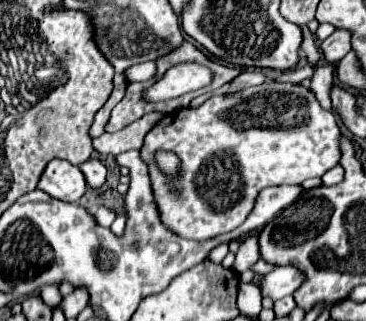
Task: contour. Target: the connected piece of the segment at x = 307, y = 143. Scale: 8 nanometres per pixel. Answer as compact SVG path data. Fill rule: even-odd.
M267 80L263 82L261 86L253 86L253 88L245 88L241 92L235 92L235 94L225 94L225 96L213 96L209 98L205 104L201 104L199 108L183 108L183 110L177 110L173 114L167 114L165 118L161 118L155 128L151 128L145 136L145 142L141 146L141 158L143 162L147 162L147 168L149 168L149 176L151 176L151 188L153 188L153 194L155 194L155 206L159 210L159 216L163 218L163 224L179 234L181 238L187 238L187 240L209 240L209 238L215 238L219 234L225 234L225 232L231 232L235 230L239 224L243 224L243 220L247 218L247 214L251 212L253 208L253 202L259 194L261 188L267 188L267 186L281 186L281 184L301 184L303 180L307 178L321 178L327 170L331 170L333 166L339 164L339 126L335 124L335 116L331 116L331 112L323 110L319 106L319 102L315 100L313 92L311 90L305 90L303 86L299 84L279 84L279 82L273 82L273 80ZM157 148L173 148L173 152L181 158L181 164L183 164L183 170L181 170L181 176L175 184L179 184L179 190L181 194L175 196L167 190L165 186L165 178L163 174L157 170L155 162L153 162L153 154Z

